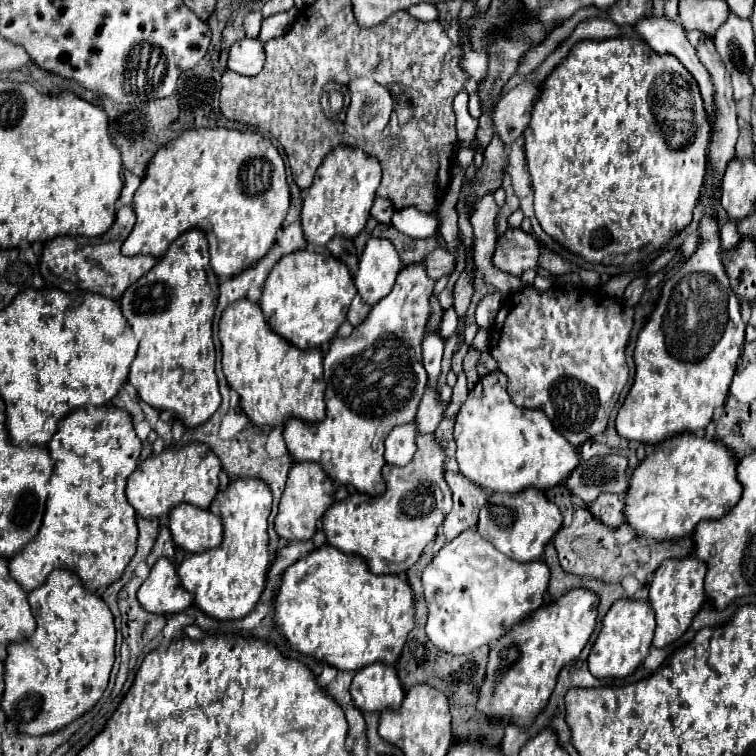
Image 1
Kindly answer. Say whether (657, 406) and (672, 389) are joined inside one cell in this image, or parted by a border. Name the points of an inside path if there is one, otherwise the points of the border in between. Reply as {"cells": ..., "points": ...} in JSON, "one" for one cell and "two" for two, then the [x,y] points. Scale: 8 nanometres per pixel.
{"cells":"one","points":[[664,398]]}

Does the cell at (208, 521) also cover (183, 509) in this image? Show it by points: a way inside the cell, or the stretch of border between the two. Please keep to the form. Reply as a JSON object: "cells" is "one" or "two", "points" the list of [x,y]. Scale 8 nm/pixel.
{"cells":"one","points":[[193,519]]}

